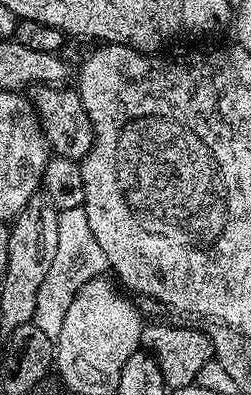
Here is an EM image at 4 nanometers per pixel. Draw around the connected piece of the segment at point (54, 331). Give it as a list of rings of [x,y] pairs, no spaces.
[[[74,208],[59,213],[57,218],[57,254],[53,258],[53,267],[45,282],[41,282],[41,290],[37,290],[37,306],[33,310],[33,323],[37,330],[49,334],[53,341],[59,339],[61,326],[65,322],[65,310],[69,310],[69,302],[92,280],[94,276],[102,276],[108,271],[105,250],[93,238],[93,230],[89,230],[89,218],[83,208]]]

